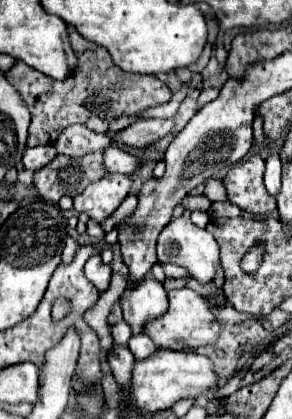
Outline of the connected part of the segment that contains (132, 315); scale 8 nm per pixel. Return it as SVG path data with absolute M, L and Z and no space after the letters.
M147 274L141 280L127 276L127 288L121 296L123 318L133 328L133 334L143 332L143 324L151 318L159 318L167 312L167 292L163 282Z

